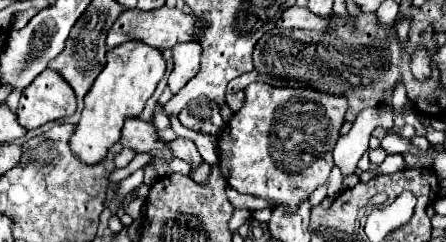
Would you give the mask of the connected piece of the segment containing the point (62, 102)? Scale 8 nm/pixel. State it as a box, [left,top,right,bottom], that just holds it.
[16,69,76,131]

